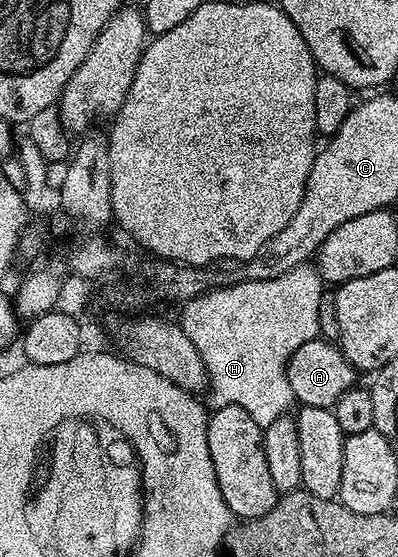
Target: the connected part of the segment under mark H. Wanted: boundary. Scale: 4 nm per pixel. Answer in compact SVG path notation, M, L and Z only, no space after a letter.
M302 266L293 268L287 274L279 274L279 278L241 280L238 284L212 288L210 292L204 292L180 305L179 323L183 334L187 334L195 350L199 350L199 358L203 358L203 366L209 375L208 403L213 408L228 404L243 406L243 410L247 410L247 414L251 414L251 418L255 418L255 422L264 430L271 426L271 422L286 415L289 407L294 407L285 365L289 363L291 354L303 346L303 342L318 339L319 298L322 291L323 281L316 267Z

